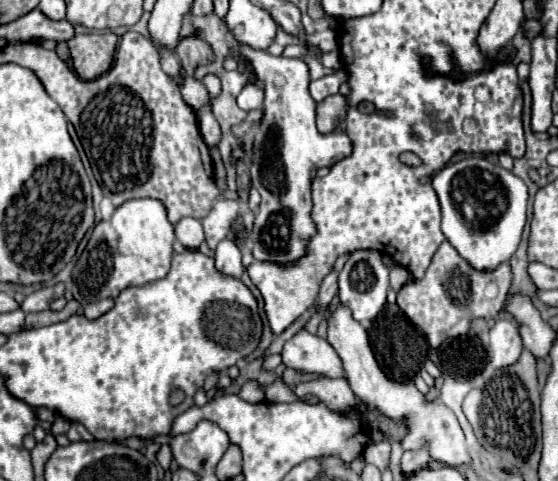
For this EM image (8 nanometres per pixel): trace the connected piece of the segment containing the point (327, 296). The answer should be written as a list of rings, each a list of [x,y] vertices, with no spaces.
[[[330,272],[330,274],[324,278],[324,282],[322,282],[322,286],[320,286],[320,294],[318,294],[318,298],[316,298],[316,310],[318,310],[318,312],[326,312],[328,306],[330,306],[330,302],[334,300],[334,296],[336,296],[336,292],[338,292],[338,282],[336,282],[336,278],[338,278],[338,272]]]

